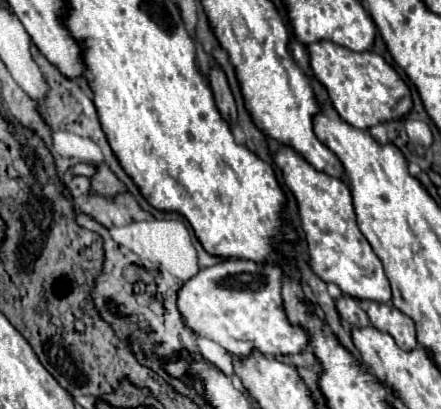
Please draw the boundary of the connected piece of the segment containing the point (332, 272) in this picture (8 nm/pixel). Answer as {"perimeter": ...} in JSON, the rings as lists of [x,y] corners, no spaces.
{"perimeter":[[[278,146],[272,152],[272,160],[282,170],[286,186],[296,196],[298,216],[306,234],[304,240],[314,274],[320,276],[324,282],[334,282],[344,294],[352,298],[390,302],[390,282],[384,274],[380,258],[374,254],[372,246],[358,228],[348,184],[340,178],[316,170],[290,146]]]}

